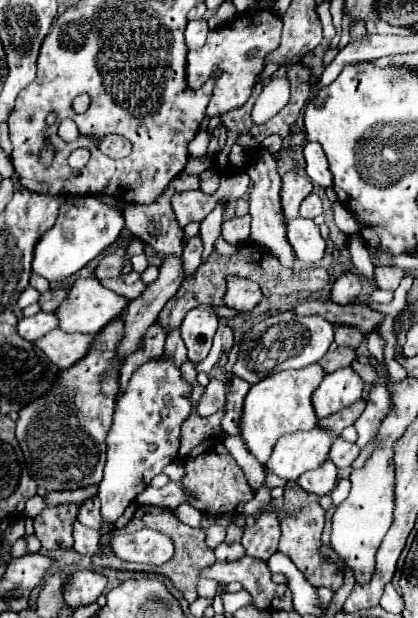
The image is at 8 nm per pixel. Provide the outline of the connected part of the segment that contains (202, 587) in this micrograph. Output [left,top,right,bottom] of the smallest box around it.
[196,580,218,598]

